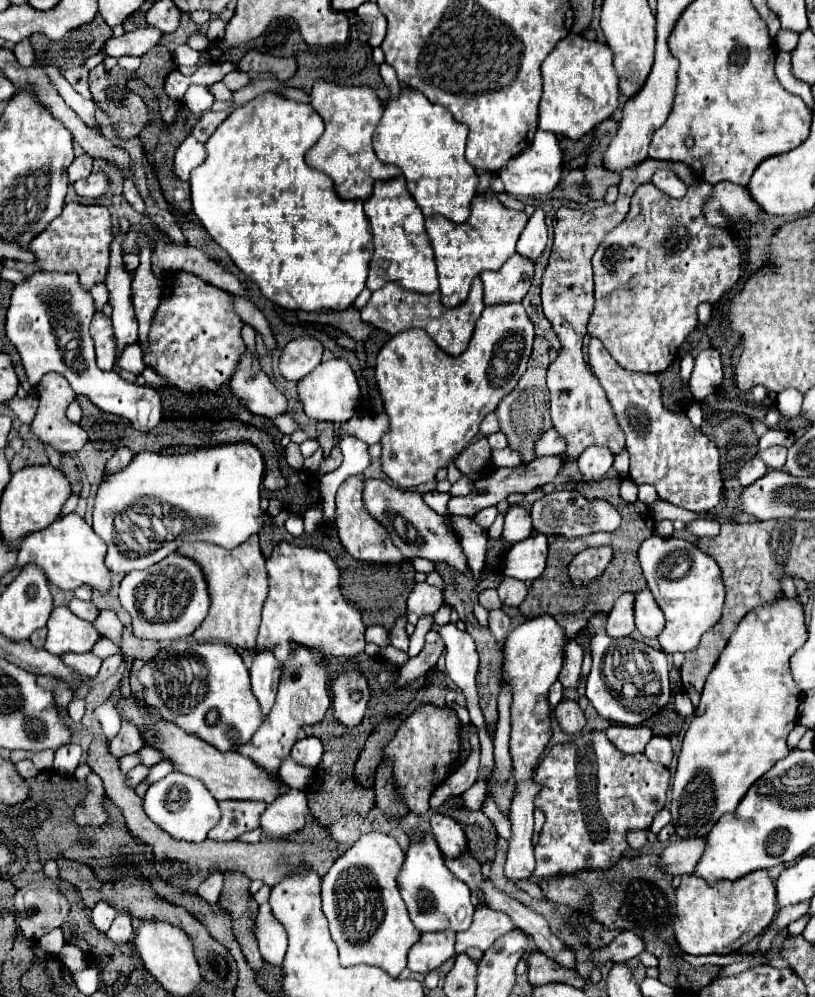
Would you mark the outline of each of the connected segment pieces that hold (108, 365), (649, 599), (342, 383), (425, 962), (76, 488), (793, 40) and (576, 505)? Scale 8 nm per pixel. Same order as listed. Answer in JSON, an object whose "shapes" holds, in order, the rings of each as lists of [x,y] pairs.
{"shapes":[[[[95,313],[91,321],[91,335],[95,341],[99,369],[103,371],[113,369],[115,367],[115,337],[113,337],[111,319],[103,313]]],[[[641,589],[635,593],[633,611],[635,611],[635,629],[645,639],[657,639],[659,631],[665,625],[665,617],[663,611],[657,607],[649,589]]],[[[345,359],[323,361],[315,371],[311,371],[305,379],[297,383],[297,395],[303,403],[303,411],[307,417],[317,421],[347,421],[355,415],[355,407],[359,403],[361,391],[357,385],[357,377],[351,365]]],[[[435,931],[435,933],[421,933],[419,941],[409,949],[407,955],[407,969],[415,973],[429,973],[445,963],[451,955],[455,955],[455,933]]],[[[63,455],[63,457],[61,457],[61,467],[63,467],[63,473],[65,473],[67,481],[71,483],[71,489],[73,489],[73,493],[77,495],[77,493],[81,491],[81,479],[79,479],[79,469],[77,469],[77,465],[75,465],[73,457],[69,457],[69,455]]],[[[779,29],[777,35],[775,35],[775,47],[777,47],[779,51],[787,51],[787,53],[791,53],[791,51],[795,49],[795,45],[797,45],[797,39],[799,39],[797,33]]],[[[551,491],[537,499],[531,507],[533,527],[537,533],[543,535],[561,535],[561,537],[579,537],[597,531],[617,531],[621,525],[618,511],[605,500],[587,501],[577,491]]]]}

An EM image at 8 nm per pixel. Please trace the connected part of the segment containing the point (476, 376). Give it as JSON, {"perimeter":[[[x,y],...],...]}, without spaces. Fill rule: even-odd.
{"perimeter":[[[521,303],[485,307],[477,319],[469,349],[459,357],[441,351],[435,341],[421,329],[409,329],[395,335],[377,355],[375,379],[389,417],[389,431],[381,437],[381,469],[401,489],[417,487],[435,481],[441,467],[447,467],[477,435],[481,419],[493,413],[499,401],[515,389],[517,379],[527,371],[527,361],[533,345],[533,323]]]}

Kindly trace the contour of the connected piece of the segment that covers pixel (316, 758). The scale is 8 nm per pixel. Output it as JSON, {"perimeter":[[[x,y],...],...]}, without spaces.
{"perimeter":[[[305,737],[301,741],[297,741],[293,745],[291,757],[299,763],[299,765],[307,765],[307,767],[315,767],[321,763],[321,755],[323,755],[323,745],[317,737]]]}

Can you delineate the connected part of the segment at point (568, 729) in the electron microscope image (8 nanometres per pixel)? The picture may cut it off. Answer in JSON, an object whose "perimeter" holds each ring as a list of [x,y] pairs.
{"perimeter":[[[563,699],[555,707],[555,717],[565,733],[581,733],[585,727],[585,715],[581,707],[571,699]]]}

